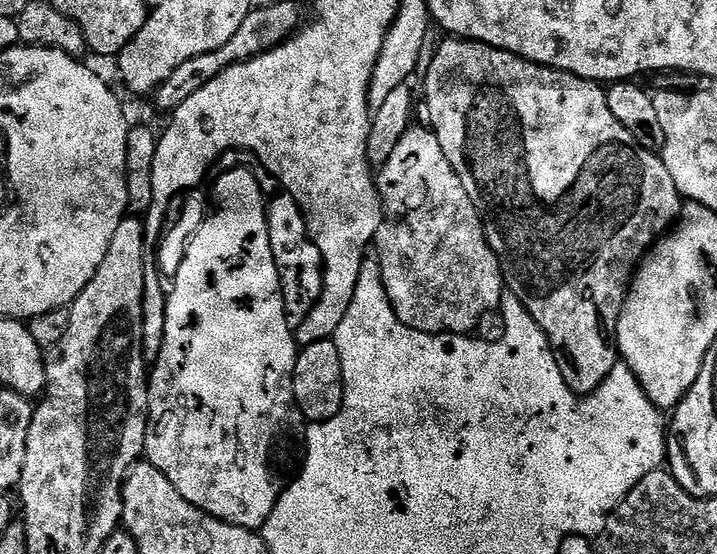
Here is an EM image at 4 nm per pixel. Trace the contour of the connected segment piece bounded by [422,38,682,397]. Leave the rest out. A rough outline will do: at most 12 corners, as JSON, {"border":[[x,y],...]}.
{"border":[[444,38],[423,107],[566,386],[682,197],[595,80]]}

